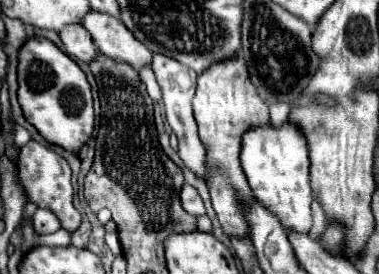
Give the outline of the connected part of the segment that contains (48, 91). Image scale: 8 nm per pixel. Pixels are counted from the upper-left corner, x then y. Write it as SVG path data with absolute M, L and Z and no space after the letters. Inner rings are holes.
M30 37L20 49L18 63L18 101L24 117L52 145L58 145L74 155L82 153L94 131L94 107L86 73L48 39Z

